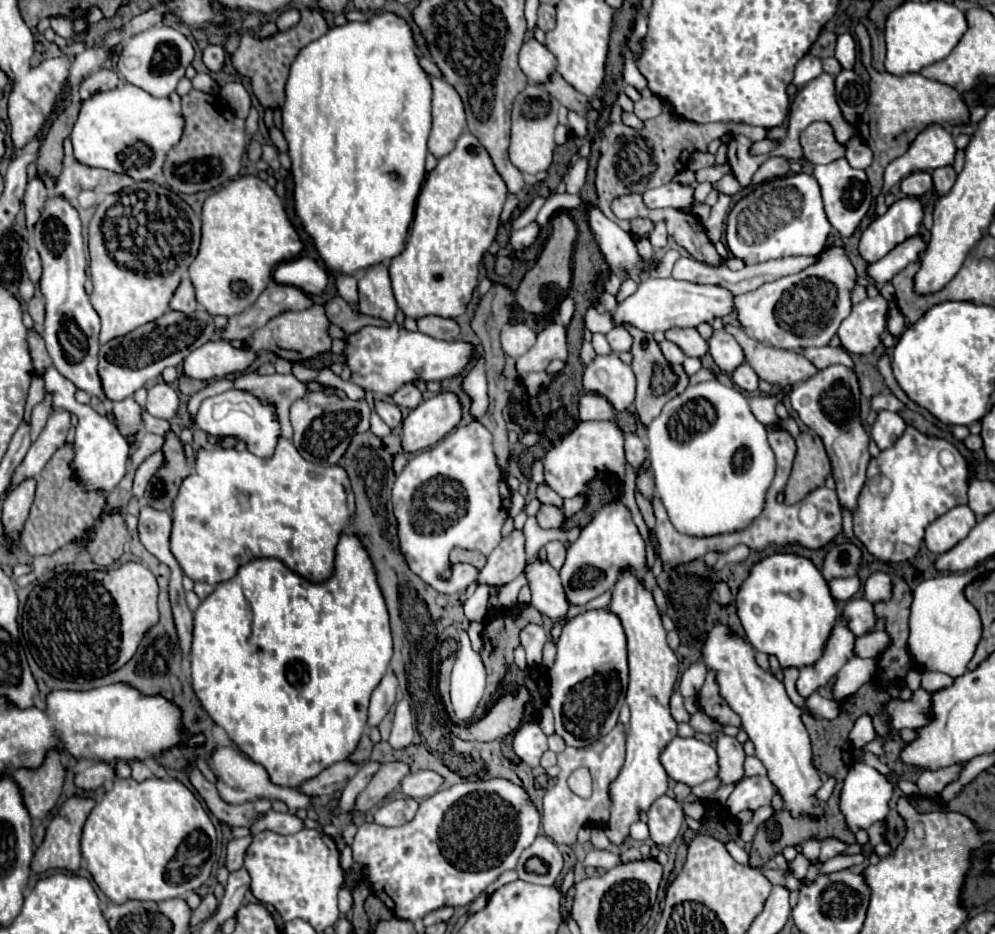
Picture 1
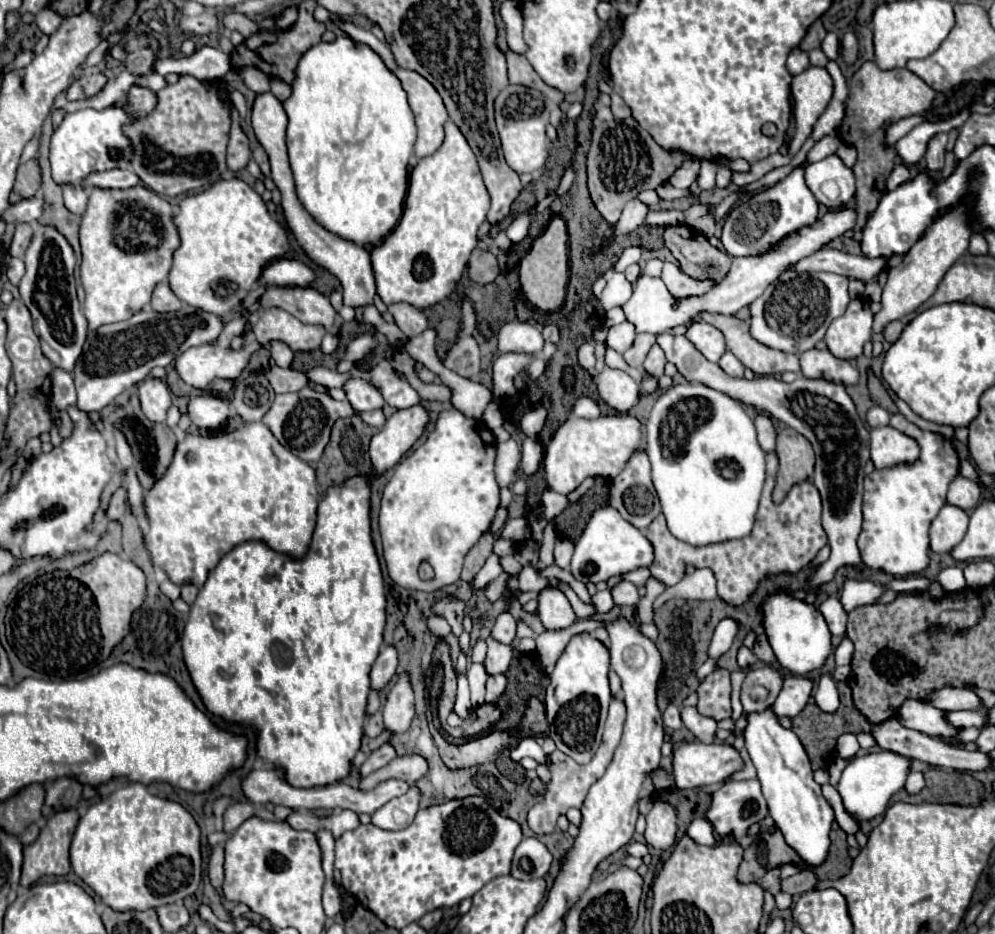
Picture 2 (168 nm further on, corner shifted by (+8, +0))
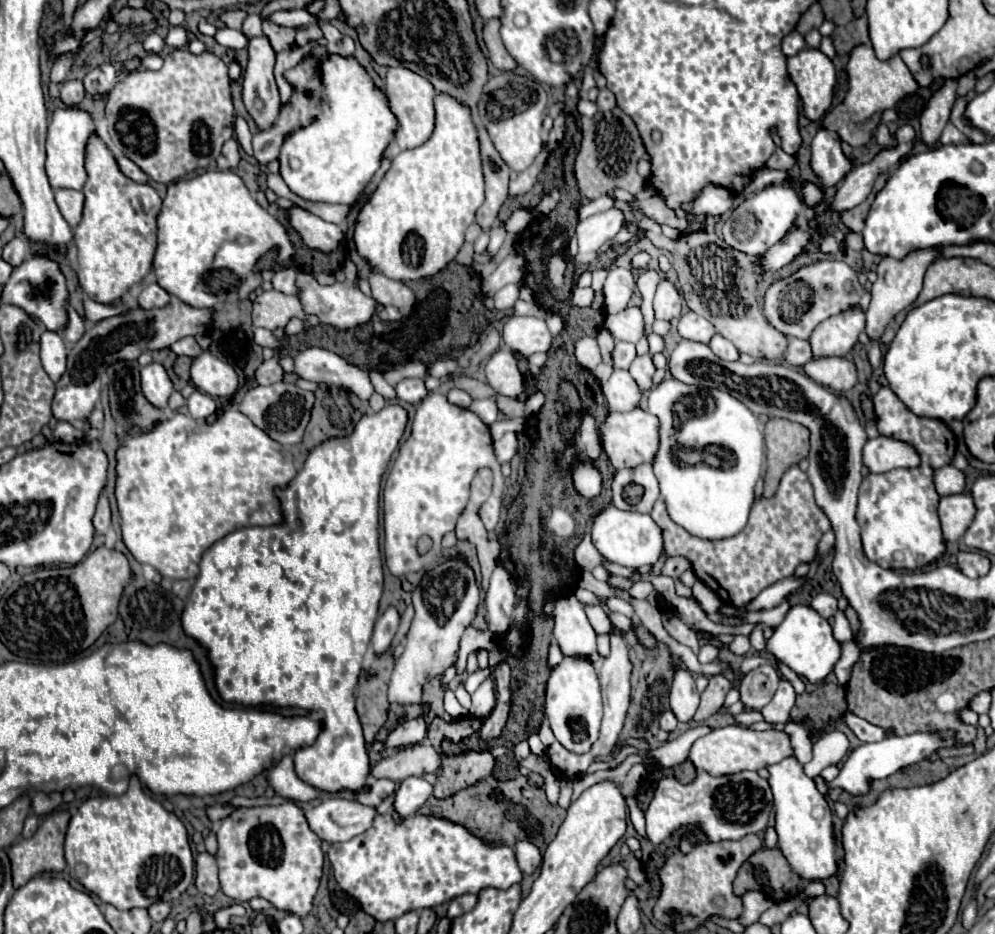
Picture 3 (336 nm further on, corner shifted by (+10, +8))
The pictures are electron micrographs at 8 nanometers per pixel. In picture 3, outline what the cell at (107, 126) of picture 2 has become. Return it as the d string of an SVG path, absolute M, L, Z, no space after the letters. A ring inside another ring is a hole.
M58 108L52 114L52 122L48 124L46 132L46 176L54 190L58 188L76 188L82 190L86 182L84 170L84 148L88 136L94 132L94 122L88 112L78 108Z

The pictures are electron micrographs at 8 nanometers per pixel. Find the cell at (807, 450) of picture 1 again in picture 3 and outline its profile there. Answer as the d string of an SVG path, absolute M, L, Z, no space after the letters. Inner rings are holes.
M770 418L766 422L766 474L764 474L764 496L770 498L782 474L808 456L810 430L798 422L784 418Z

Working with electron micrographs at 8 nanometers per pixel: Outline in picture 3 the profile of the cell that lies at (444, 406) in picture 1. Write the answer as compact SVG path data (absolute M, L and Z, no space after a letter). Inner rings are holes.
M388 404L380 412L374 414L364 414L356 424L350 436L346 438L332 438L322 444L318 444L314 450L308 452L304 468L294 476L294 480L286 488L274 488L274 494L280 498L280 508L282 508L282 522L272 524L272 526L248 526L234 530L226 534L222 540L212 544L204 554L200 562L200 574L194 582L194 588L190 592L188 604L182 612L182 626L184 632L192 638L196 638L202 646L208 648L208 656L216 668L216 688L220 696L226 702L232 704L242 704L242 706L292 706L292 708L304 708L312 712L322 712L322 732L318 740L302 748L294 754L294 764L296 764L296 774L300 780L310 784L316 790L322 792L360 792L368 784L370 776L370 758L368 750L364 744L362 736L362 726L358 722L358 714L354 710L354 688L358 686L358 676L362 668L362 658L368 650L370 638L372 638L372 628L378 616L378 602L382 596L382 556L380 556L380 544L378 544L378 500L380 500L380 480L382 474L388 468L388 462L398 448L398 442L404 434L408 422L408 412L398 406L398 404Z

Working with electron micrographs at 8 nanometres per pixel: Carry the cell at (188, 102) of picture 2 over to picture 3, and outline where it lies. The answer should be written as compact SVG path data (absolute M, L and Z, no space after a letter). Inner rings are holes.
M176 48L164 56L164 66L160 70L138 70L112 88L112 94L106 100L106 120L112 146L124 152L152 180L170 184L186 174L206 170L220 156L222 144L234 136L228 66L210 50L196 56L186 52L186 48Z

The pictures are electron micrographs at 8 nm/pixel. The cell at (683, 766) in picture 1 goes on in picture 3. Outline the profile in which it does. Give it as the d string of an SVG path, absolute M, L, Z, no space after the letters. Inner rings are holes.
M734 724L734 726L724 726L718 730L712 730L710 734L698 738L694 742L688 758L694 762L696 768L702 768L712 776L726 776L726 774L736 774L742 770L768 768L792 754L794 754L794 748L792 748L790 736L784 730L756 732L746 726Z

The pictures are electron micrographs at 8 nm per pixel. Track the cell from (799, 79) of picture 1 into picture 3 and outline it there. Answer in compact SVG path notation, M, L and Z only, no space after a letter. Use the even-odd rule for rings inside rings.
M792 30L790 34L786 34L784 40L782 40L782 52L784 52L786 56L794 56L794 54L800 52L804 46L806 46L804 36L802 36L800 32L796 32L796 30Z

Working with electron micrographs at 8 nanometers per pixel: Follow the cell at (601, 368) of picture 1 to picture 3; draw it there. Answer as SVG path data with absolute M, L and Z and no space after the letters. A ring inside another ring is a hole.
M614 370L612 376L604 382L602 394L612 412L634 410L642 398L642 394L628 370Z

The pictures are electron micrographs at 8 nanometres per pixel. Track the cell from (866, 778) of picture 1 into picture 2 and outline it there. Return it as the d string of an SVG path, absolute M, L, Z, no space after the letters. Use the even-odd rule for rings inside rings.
M870 752L866 756L854 758L842 772L842 778L836 786L838 794L842 796L846 812L858 822L872 820L874 816L884 814L892 794L904 786L908 768L910 768L910 760L894 752Z

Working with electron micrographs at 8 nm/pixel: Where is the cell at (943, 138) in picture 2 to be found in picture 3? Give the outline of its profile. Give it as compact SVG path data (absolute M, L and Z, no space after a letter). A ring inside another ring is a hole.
M946 80L930 96L926 108L920 114L920 136L928 146L938 142L942 128L946 126L946 122L950 118L952 104L956 100L956 88L958 88L958 80Z

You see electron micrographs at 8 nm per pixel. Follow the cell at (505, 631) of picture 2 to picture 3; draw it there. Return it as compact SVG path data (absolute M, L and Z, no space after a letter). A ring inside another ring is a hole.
M498 566L490 576L490 586L486 594L486 608L488 608L488 628L494 634L502 634L508 630L512 622L512 610L514 610L516 594L514 594L514 582L510 574Z

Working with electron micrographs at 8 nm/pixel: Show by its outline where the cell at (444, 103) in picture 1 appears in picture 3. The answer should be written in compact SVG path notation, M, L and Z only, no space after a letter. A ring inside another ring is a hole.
M388 68L384 82L386 82L386 98L390 102L390 110L394 110L394 118L398 118L398 130L394 134L394 142L398 144L400 150L422 146L434 130L434 102L432 102L436 96L434 86L426 78L406 68Z

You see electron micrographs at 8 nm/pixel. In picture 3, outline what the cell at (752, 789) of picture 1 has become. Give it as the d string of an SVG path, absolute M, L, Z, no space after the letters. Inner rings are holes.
M700 770L690 784L682 784L676 778L662 778L658 782L654 798L644 812L646 832L652 844L664 842L672 832L680 828L698 828L710 842L738 840L748 834L766 830L772 808L772 790L768 780L760 778L758 772L744 770L730 776L710 776Z

